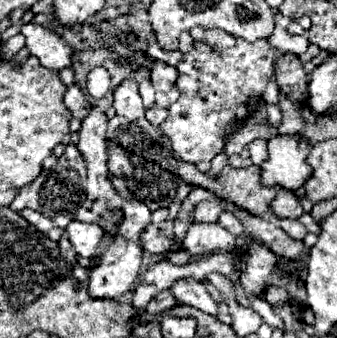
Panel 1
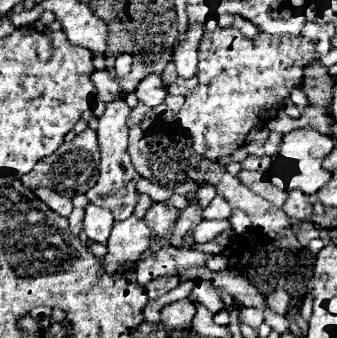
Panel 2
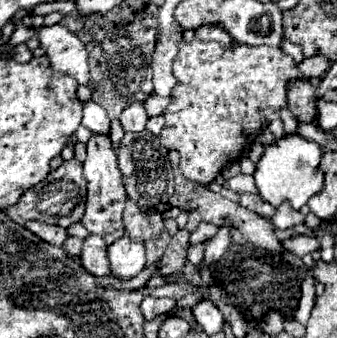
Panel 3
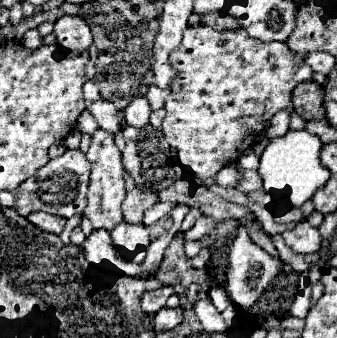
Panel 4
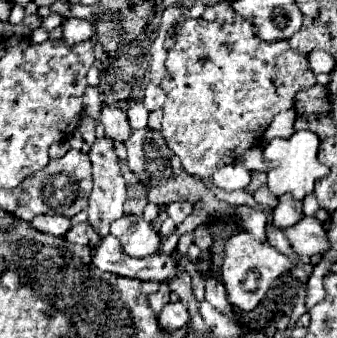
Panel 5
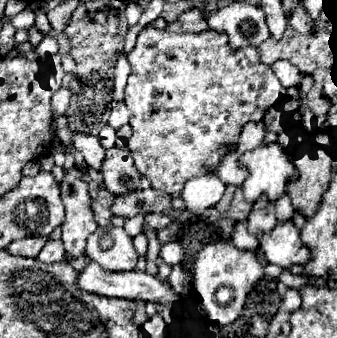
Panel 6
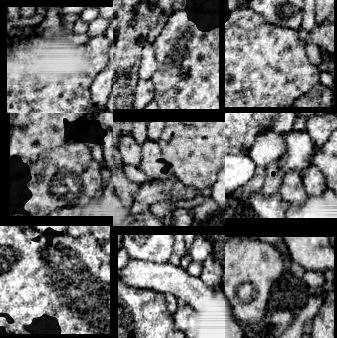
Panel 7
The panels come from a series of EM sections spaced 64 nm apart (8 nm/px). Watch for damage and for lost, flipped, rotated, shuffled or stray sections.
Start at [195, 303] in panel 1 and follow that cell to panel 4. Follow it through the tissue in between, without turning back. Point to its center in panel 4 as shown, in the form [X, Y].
[213, 322]

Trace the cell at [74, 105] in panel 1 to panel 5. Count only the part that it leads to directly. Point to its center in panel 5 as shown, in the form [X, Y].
[115, 121]

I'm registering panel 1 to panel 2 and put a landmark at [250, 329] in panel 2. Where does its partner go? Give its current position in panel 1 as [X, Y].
[254, 331]

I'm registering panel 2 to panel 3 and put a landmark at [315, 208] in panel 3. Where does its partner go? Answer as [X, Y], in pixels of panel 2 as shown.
[327, 197]

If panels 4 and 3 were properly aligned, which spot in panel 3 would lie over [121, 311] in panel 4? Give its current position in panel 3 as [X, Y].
[125, 320]

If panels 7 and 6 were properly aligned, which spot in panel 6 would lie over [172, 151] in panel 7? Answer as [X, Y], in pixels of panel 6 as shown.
[141, 158]

